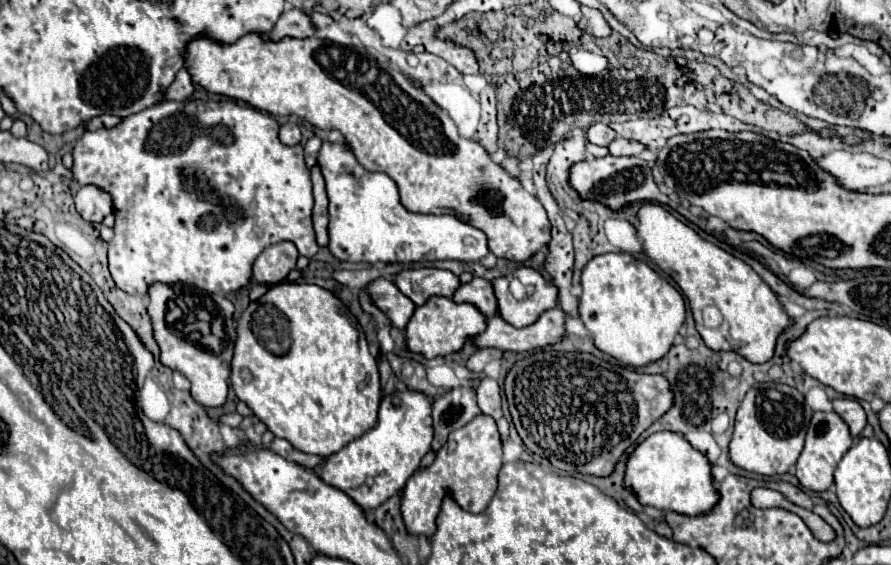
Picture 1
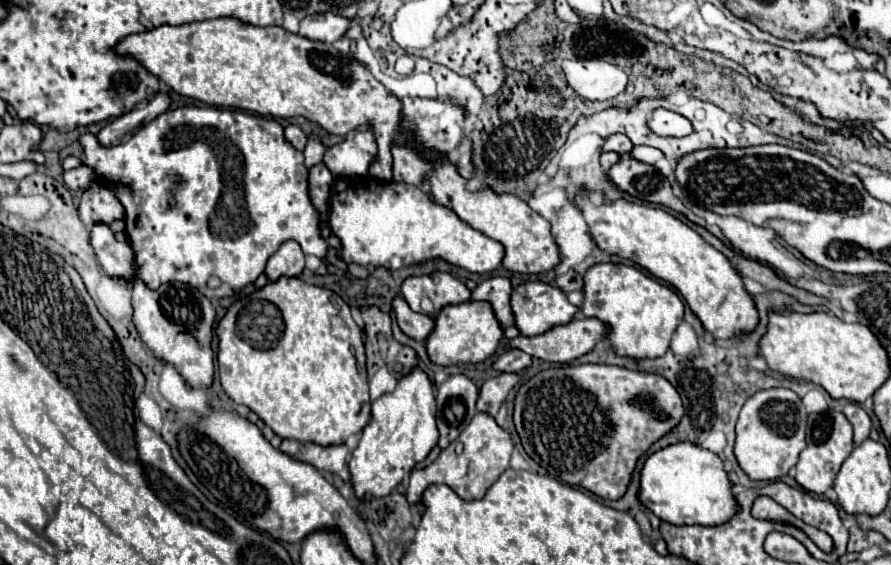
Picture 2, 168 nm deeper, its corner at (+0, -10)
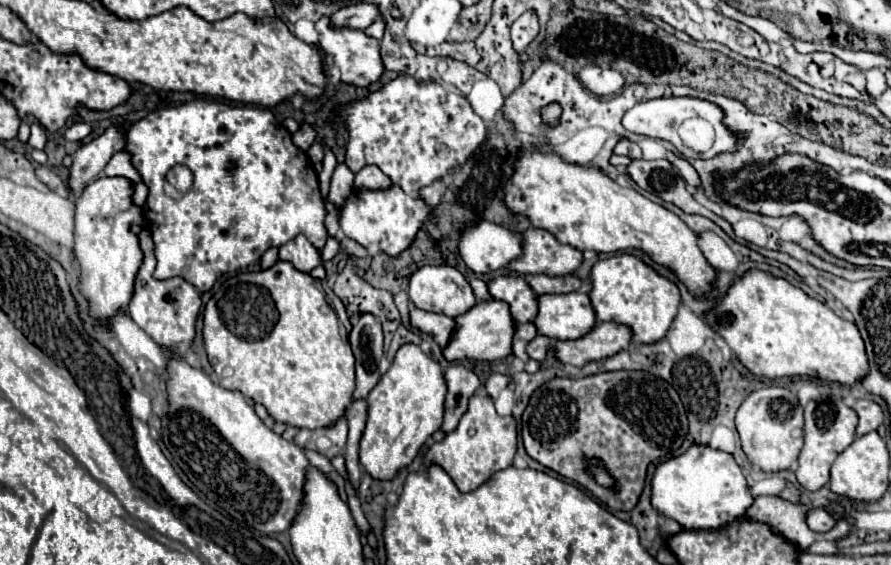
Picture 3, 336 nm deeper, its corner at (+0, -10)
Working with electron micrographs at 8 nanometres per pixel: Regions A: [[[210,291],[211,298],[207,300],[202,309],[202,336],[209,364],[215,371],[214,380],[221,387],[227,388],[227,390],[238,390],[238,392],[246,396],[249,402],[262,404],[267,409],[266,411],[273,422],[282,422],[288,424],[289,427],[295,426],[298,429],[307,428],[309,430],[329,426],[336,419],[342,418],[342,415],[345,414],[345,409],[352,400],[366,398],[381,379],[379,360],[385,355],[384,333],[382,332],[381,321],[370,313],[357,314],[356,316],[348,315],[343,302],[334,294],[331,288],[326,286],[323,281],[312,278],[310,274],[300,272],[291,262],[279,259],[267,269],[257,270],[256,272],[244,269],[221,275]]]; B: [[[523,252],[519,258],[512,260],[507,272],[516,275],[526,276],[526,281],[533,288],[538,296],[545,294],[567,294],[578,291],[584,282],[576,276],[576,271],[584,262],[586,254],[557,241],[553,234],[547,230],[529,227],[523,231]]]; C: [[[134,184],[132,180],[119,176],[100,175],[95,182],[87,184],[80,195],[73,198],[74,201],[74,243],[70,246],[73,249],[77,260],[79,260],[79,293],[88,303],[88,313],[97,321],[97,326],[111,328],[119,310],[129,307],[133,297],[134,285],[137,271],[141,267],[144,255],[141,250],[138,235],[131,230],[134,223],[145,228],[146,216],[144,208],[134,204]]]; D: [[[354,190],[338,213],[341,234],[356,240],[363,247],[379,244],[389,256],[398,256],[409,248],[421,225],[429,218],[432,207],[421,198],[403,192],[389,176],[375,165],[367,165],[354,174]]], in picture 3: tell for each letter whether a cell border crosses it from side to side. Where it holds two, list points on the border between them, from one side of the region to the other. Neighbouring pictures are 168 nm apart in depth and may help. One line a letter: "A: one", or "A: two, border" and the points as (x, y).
A: two, border (351, 316), (348, 342), (353, 356), (353, 384), (355, 386), (351, 396), (353, 399)
B: two, border (575, 274), (569, 273), (567, 275), (552, 276), (538, 273), (526, 276)
C: one
D: two, border (392, 185), (386, 189), (356, 189)

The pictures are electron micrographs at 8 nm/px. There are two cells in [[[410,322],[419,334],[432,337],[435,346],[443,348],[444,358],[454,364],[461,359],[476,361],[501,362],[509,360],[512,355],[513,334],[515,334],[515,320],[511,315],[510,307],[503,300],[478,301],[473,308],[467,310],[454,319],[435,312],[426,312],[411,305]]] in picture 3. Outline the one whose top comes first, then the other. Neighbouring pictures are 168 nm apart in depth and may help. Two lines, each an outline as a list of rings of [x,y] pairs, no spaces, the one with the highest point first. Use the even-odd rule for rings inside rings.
[[[503,300],[478,301],[473,308],[454,318],[456,327],[453,330],[449,344],[443,349],[444,358],[454,364],[461,359],[476,361],[501,362],[509,360],[512,355],[513,334],[515,334],[515,320],[510,307]]]
[[[414,305],[410,308],[410,322],[414,330],[432,337],[435,346],[438,345],[443,349],[449,344],[456,327],[453,318],[435,312],[426,312]]]

